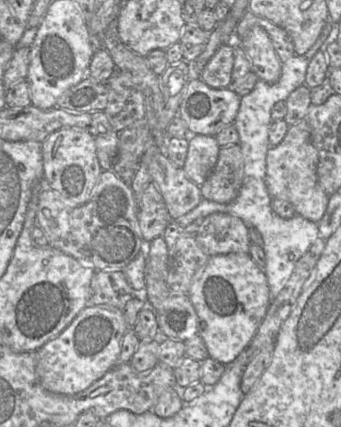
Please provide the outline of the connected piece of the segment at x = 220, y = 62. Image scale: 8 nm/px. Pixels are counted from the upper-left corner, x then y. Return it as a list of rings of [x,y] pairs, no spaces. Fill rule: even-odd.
[[[231,41],[222,45],[201,71],[200,78],[213,89],[228,88],[232,82],[234,46]]]

